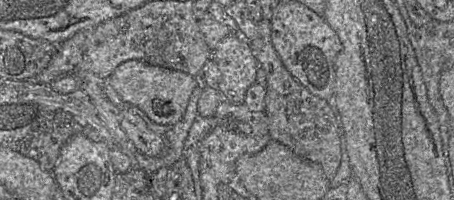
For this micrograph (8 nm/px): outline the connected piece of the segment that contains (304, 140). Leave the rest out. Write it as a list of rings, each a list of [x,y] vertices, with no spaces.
[[[261,19],[257,36],[249,42],[253,56],[266,75],[265,109],[271,140],[288,147],[297,156],[319,164],[330,181],[341,161],[336,119],[328,101],[311,94],[284,67],[271,42],[271,22]]]

